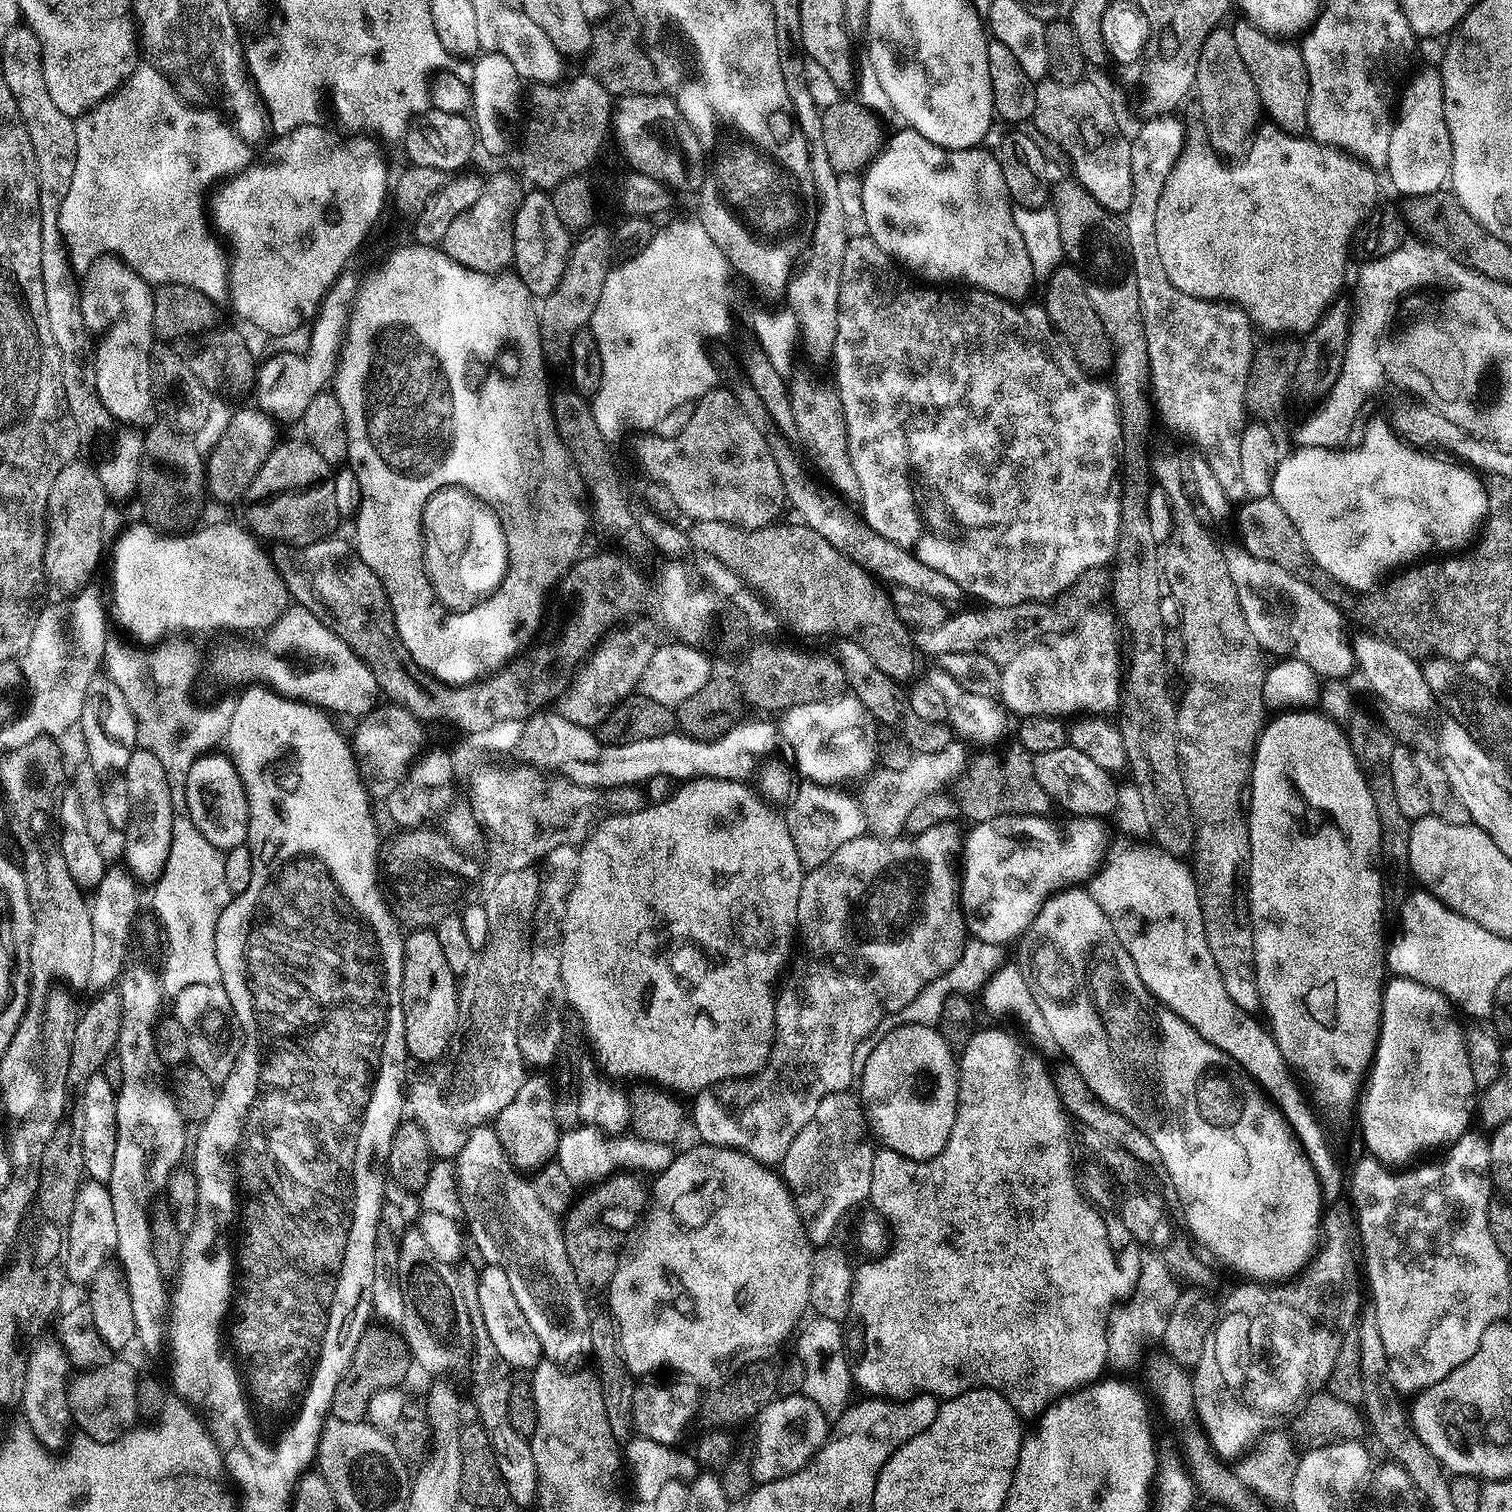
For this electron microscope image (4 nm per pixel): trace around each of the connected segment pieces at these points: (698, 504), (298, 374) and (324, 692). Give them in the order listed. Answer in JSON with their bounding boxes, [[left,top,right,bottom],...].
[[636,386,786,528],[254,270,358,421],[208,606,378,718]]

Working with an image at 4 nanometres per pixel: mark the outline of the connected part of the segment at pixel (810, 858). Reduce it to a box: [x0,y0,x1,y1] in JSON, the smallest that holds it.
[786,782,866,870]

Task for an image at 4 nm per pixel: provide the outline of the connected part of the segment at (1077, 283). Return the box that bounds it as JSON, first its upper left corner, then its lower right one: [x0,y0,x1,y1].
[1042,266,1114,374]

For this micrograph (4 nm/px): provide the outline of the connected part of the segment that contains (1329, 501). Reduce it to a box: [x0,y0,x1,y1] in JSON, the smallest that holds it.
[1271,419,1489,594]

